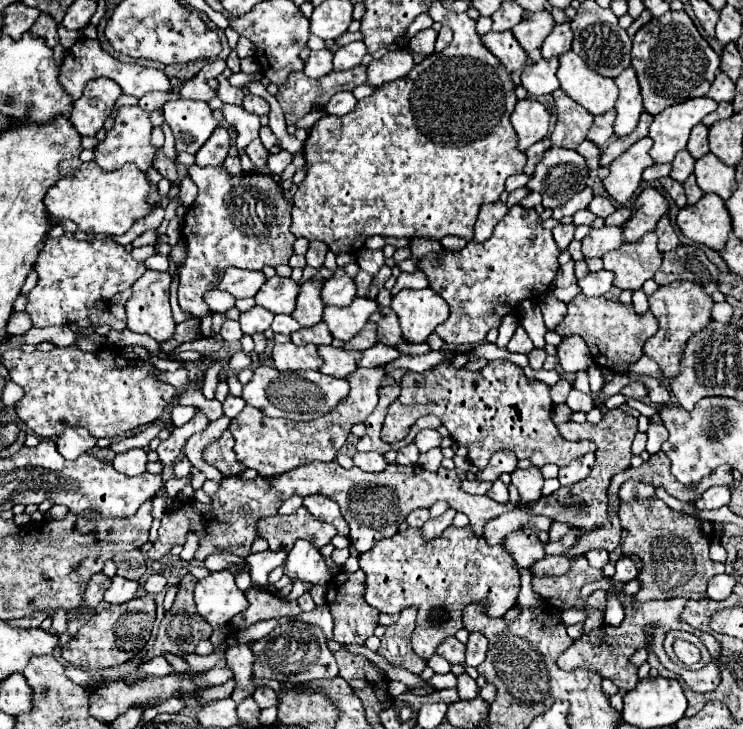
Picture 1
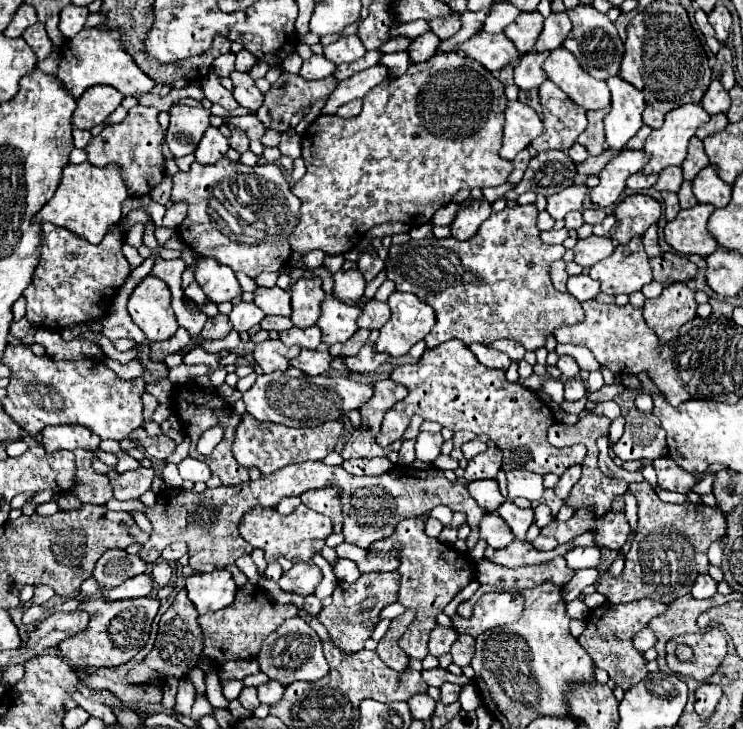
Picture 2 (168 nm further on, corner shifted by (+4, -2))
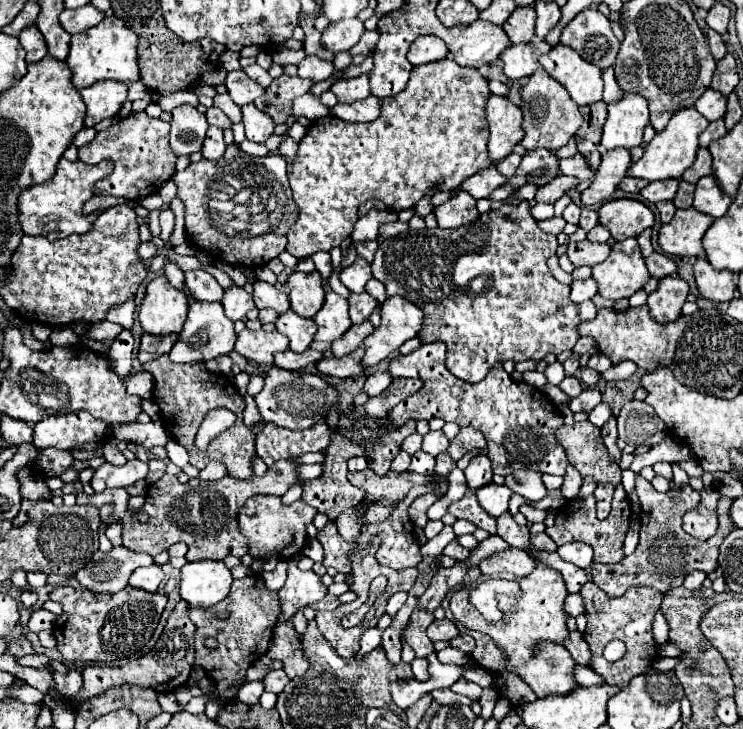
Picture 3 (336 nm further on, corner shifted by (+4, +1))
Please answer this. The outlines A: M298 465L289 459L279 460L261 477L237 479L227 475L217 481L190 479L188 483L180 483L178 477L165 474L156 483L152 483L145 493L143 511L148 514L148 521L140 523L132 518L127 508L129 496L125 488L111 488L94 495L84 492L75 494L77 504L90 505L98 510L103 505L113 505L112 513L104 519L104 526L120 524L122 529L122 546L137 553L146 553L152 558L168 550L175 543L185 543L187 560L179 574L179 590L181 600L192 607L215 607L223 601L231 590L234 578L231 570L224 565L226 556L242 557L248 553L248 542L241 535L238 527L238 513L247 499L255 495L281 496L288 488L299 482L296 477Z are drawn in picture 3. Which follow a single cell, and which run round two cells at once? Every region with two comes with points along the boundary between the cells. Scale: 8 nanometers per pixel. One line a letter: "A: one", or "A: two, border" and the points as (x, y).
A: two, border (188, 561), (202, 558), (222, 561)

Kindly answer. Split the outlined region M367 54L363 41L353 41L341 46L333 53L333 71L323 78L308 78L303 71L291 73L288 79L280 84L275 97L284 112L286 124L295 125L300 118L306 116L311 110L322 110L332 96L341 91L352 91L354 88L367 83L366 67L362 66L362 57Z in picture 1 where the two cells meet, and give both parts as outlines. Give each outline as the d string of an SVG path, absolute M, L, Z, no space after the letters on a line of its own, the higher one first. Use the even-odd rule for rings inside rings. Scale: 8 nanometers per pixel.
M353 41L341 46L333 53L333 70L348 71L361 64L362 57L367 54L363 41Z
M359 64L348 71L333 70L330 74L326 74L323 78L308 78L303 71L291 73L288 79L280 84L275 97L284 112L286 124L295 125L300 118L306 116L311 110L322 110L332 96L341 91L352 91L354 88L367 83L366 67Z

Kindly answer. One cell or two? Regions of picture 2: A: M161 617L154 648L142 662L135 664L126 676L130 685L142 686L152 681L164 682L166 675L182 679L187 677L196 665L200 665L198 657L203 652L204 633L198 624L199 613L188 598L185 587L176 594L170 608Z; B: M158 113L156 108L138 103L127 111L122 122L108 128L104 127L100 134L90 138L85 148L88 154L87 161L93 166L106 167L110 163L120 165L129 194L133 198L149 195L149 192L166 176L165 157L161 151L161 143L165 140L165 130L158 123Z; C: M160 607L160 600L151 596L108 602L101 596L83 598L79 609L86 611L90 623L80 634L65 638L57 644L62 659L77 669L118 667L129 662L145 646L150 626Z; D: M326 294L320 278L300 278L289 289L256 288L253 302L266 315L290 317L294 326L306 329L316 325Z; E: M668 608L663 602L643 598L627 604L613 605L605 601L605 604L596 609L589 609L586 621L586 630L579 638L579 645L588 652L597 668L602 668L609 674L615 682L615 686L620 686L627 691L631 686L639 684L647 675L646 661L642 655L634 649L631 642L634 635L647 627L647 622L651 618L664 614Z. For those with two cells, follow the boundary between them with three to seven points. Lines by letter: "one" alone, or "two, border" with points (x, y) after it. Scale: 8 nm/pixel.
A: one
B: one
C: one
D: two, border (289, 289), (290, 303), (290, 316)
E: one

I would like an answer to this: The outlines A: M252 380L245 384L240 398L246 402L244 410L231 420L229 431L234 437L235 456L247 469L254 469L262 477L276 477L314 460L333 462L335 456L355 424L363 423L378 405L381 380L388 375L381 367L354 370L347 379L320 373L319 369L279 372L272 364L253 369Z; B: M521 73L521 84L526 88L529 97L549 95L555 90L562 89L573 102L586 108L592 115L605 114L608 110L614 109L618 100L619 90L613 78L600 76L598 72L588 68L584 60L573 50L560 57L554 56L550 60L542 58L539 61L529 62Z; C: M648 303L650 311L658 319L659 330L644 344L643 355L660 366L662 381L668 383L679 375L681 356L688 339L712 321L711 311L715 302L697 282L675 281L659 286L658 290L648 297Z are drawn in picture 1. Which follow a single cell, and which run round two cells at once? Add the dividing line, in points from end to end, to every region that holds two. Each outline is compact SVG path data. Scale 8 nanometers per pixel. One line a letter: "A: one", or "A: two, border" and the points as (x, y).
A: two, border (347, 378), (347, 396), (329, 412), (307, 421), (268, 416), (255, 407), (246, 405)
B: two, border (559, 57), (556, 77), (561, 88)
C: one

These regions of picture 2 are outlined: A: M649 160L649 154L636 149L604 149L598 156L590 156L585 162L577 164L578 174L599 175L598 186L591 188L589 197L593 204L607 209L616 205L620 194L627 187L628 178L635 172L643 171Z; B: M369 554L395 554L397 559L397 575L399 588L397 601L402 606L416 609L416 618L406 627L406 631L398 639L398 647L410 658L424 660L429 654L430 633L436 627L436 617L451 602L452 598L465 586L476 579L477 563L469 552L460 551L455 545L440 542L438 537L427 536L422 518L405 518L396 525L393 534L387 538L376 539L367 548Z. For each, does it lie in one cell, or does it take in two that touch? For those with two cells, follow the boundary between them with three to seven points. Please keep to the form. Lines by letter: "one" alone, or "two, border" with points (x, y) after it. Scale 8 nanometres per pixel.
A: two, border (621, 150), (609, 162), (599, 174)
B: one

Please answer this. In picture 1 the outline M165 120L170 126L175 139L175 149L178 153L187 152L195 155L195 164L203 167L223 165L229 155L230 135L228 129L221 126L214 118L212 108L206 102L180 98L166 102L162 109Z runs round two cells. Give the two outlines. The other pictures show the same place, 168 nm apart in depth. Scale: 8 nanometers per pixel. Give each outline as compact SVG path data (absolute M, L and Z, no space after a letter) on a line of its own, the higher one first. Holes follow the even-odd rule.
M180 98L166 102L162 111L176 138L175 149L178 153L196 155L221 124L206 102Z
M224 126L216 128L208 141L196 152L195 164L203 167L215 167L223 165L224 159L229 155L230 135Z

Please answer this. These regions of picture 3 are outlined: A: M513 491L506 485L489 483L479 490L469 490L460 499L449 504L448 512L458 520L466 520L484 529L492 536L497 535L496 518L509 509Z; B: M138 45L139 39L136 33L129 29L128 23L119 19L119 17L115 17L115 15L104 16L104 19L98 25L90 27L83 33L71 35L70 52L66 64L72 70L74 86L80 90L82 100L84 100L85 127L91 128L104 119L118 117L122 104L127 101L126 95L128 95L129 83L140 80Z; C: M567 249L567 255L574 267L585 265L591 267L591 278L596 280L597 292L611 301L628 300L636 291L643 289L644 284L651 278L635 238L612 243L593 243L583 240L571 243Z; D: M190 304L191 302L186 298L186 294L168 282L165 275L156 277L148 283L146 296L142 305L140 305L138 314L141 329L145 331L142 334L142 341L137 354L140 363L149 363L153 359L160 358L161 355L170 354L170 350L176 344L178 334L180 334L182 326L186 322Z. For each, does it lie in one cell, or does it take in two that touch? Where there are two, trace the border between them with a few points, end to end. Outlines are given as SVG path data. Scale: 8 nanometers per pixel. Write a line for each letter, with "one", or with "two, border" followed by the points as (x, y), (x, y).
A: two, border (475, 490), (475, 497), (479, 504), (495, 518)
B: two, border (129, 82), (103, 79), (80, 90)
C: two, border (611, 243), (607, 256), (591, 267)
D: two, border (145, 333), (165, 335), (175, 332), (177, 334)

